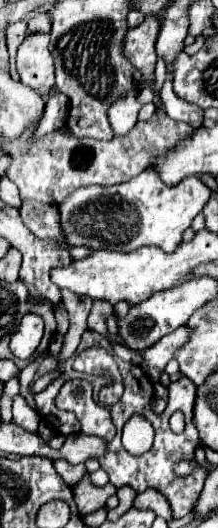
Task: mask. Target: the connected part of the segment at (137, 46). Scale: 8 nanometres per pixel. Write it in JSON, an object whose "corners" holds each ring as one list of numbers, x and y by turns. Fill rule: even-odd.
{"corners":[[146,16,142,26,128,30,124,36,124,56,140,70,146,82,148,80,152,82,152,90,156,90,154,86,154,66,156,66,154,46,156,46,158,30,160,30,160,24,154,22,154,16]]}

